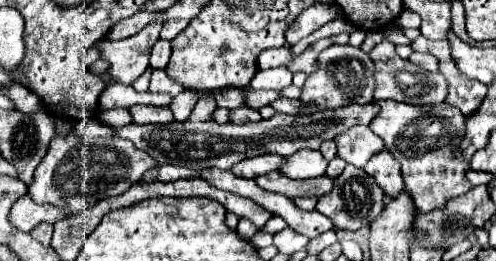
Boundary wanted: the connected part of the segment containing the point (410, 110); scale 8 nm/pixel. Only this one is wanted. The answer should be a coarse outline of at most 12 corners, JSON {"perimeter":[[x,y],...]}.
{"perimeter":[[374,103],[420,213],[472,189],[456,107]]}

